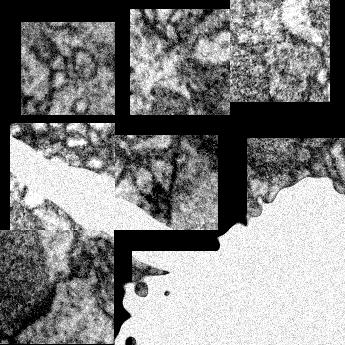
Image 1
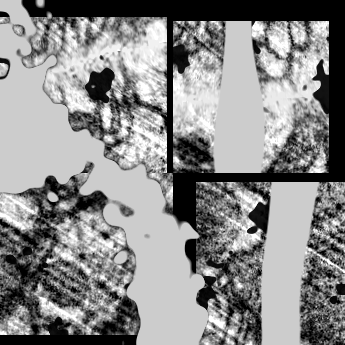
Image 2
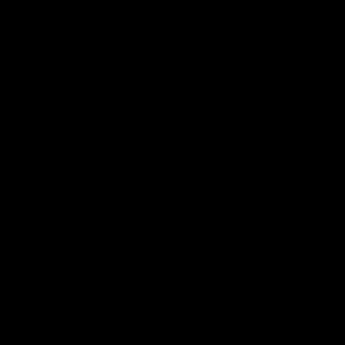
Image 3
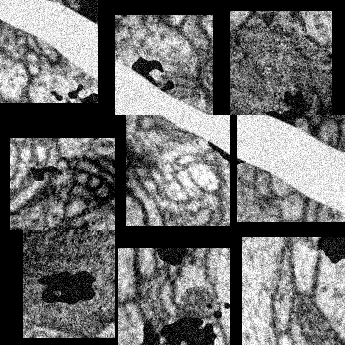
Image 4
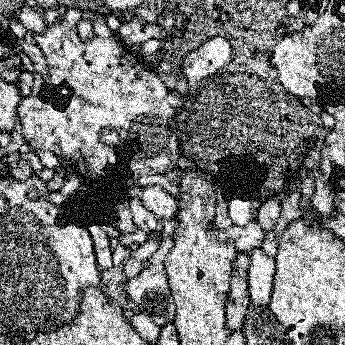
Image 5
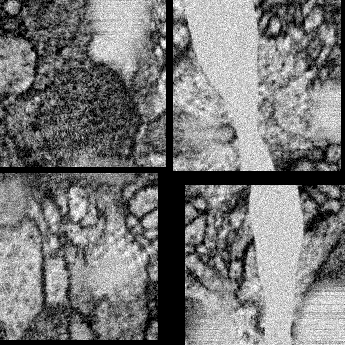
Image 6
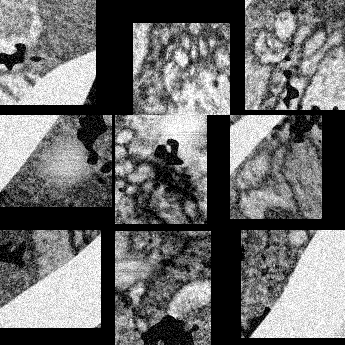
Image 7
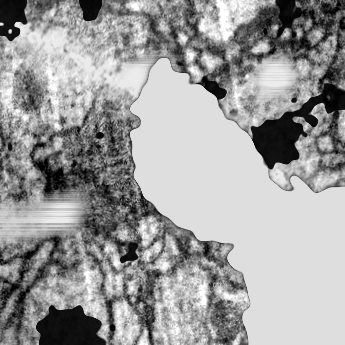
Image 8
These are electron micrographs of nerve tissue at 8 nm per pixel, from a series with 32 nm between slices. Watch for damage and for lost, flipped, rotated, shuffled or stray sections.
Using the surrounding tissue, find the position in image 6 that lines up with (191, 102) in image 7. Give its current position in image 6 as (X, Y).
(300, 68)

